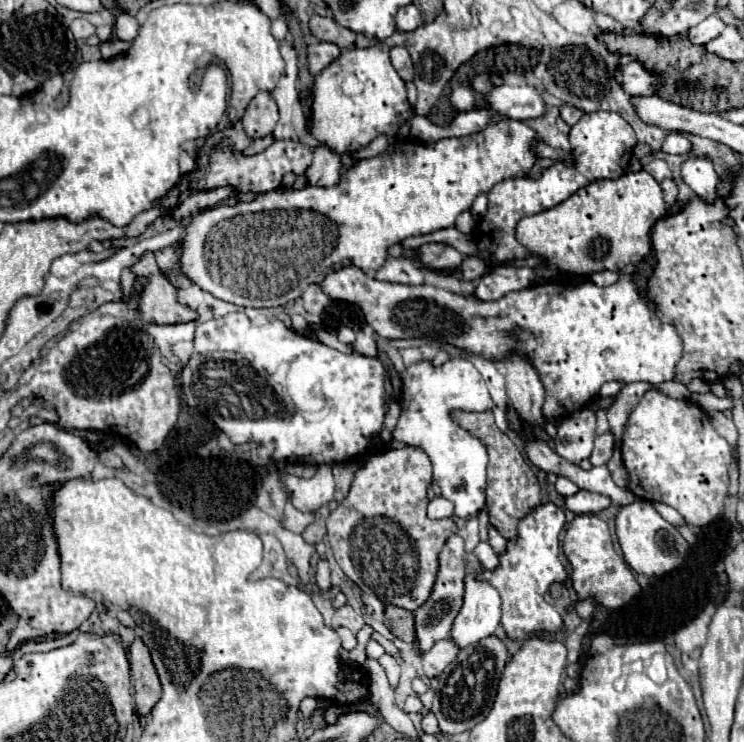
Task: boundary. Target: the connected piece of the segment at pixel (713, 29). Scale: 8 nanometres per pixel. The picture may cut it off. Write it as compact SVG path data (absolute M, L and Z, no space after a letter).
M713 14L707 20L703 20L697 26L693 26L687 36L689 36L689 40L693 44L707 44L715 36L719 36L723 30L725 30L725 22L717 14Z

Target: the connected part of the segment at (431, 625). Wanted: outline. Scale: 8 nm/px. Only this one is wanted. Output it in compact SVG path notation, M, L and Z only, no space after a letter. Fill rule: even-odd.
M453 534L439 556L439 574L429 600L415 612L415 648L425 654L437 640L443 640L451 632L451 624L463 604L463 578L465 578L465 546L463 538Z

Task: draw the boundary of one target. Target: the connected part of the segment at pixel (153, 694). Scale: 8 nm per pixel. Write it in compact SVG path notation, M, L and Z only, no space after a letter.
M135 638L129 648L131 682L135 690L135 708L139 714L149 714L161 698L161 682L153 666L151 654L141 638Z

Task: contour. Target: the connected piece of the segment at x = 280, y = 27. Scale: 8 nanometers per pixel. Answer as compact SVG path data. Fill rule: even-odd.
M279 16L279 18L275 18L275 20L271 22L271 34L273 34L277 40L283 40L283 38L285 38L285 34L287 34L287 22L285 22L283 16Z

